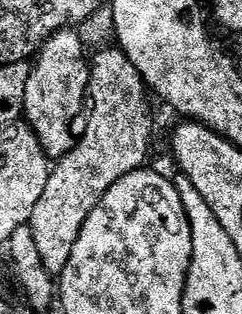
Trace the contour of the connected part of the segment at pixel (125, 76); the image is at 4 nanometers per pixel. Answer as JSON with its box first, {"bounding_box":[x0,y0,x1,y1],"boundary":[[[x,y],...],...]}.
{"bounding_box":[30,47,151,275],"boundary":[[[103,47],[99,53],[90,58],[91,78],[89,79],[89,112],[86,114],[87,126],[78,134],[75,145],[63,157],[54,162],[49,183],[45,183],[45,192],[37,199],[37,207],[33,207],[30,227],[33,239],[37,239],[37,252],[41,254],[41,263],[45,263],[45,271],[53,275],[65,271],[65,263],[69,263],[69,255],[73,255],[73,243],[77,243],[77,235],[81,235],[81,227],[85,227],[85,219],[101,203],[105,191],[117,183],[125,175],[144,168],[148,164],[147,152],[151,149],[151,105],[147,102],[149,90],[142,75],[133,67],[133,63],[118,47]]]}

